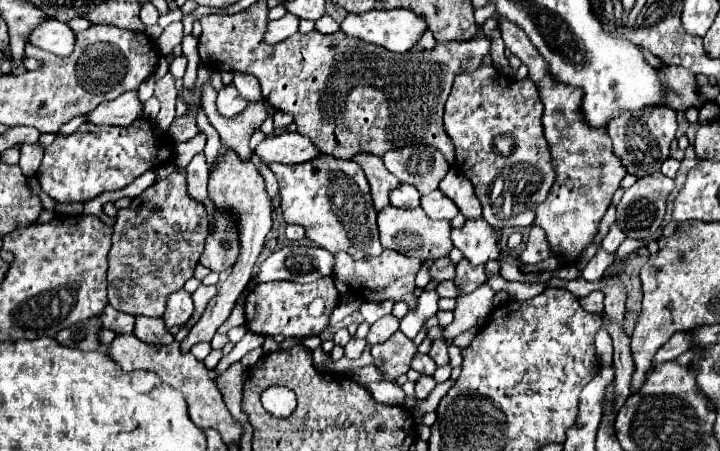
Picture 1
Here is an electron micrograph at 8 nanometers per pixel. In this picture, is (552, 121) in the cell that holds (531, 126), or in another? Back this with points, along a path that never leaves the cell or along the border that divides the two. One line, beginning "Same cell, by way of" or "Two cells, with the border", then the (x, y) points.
Two cells, with the border (528, 76), (535, 82), (539, 97), (544, 105), (542, 126), (545, 139), (549, 144), (551, 163), (556, 175), (555, 182), (547, 198), (537, 206)

